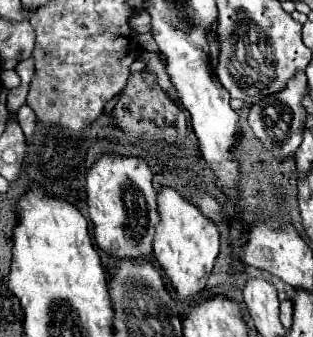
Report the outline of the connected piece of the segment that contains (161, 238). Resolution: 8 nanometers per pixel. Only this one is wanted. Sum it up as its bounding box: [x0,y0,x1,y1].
[153,187,219,299]

